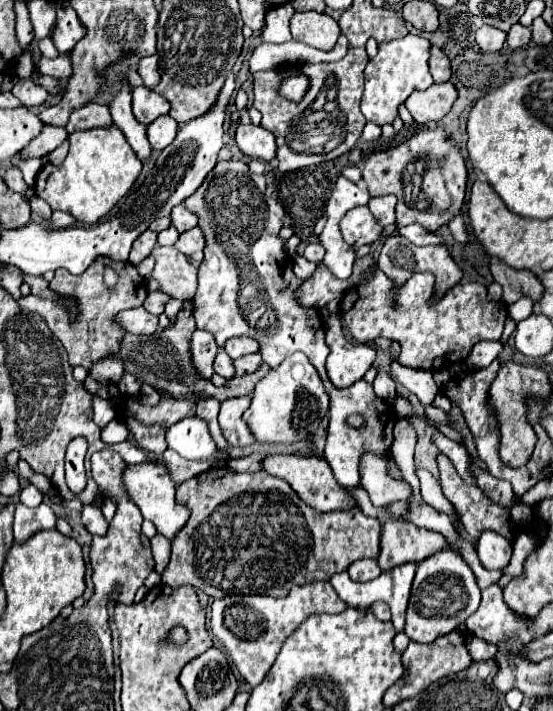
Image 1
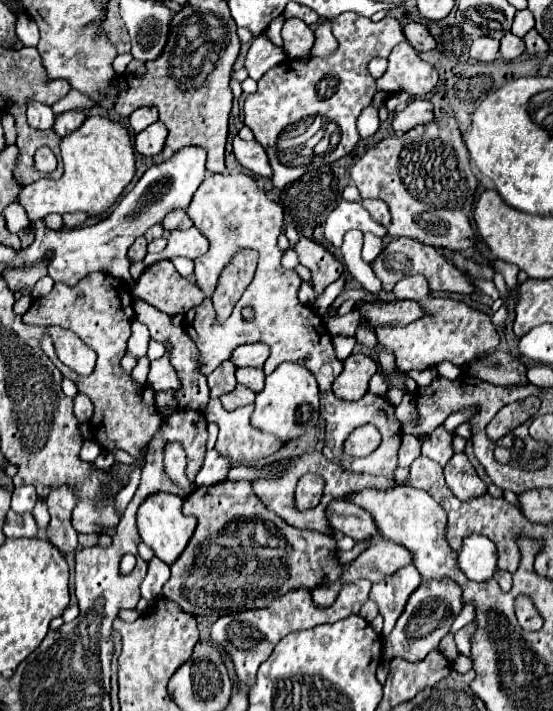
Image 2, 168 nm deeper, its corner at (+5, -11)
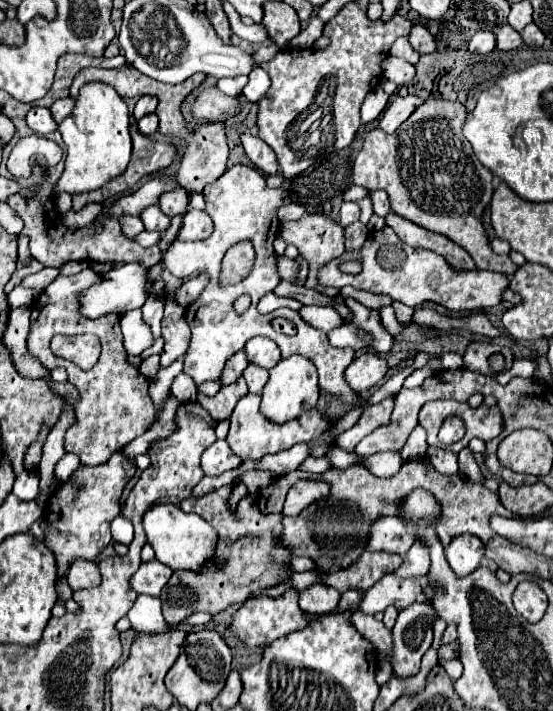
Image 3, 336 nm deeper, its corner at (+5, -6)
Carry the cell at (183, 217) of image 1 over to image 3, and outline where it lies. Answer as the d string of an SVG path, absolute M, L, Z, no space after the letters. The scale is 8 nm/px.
M183 189L177 191L169 191L165 195L161 195L159 199L159 207L167 217L175 217L175 215L185 215L189 211L189 195Z

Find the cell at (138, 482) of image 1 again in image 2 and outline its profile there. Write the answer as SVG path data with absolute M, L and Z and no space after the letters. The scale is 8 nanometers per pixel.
M155 494L149 496L137 512L137 528L141 534L141 540L155 552L155 556L159 560L163 560L165 564L173 564L181 552L187 548L195 526L197 526L197 518L195 516L185 516L181 512L181 504L183 500L179 500L179 496L171 496L171 494Z

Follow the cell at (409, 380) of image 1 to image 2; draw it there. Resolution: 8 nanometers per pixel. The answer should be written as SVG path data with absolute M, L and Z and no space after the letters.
M471 407L462 412L454 413L445 420L442 426L453 432L459 425L468 422L474 416L476 410L476 407Z

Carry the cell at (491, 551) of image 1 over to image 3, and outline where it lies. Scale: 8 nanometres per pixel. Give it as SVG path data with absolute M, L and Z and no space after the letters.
M457 535L449 547L445 547L445 557L459 577L471 575L471 571L475 571L485 557L483 543L479 543L475 535Z

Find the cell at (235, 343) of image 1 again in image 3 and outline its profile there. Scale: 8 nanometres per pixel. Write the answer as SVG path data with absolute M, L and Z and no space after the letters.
M255 337L247 343L245 347L247 359L263 369L271 369L277 365L277 361L281 359L279 355L279 347L275 345L275 341L267 339L267 337Z

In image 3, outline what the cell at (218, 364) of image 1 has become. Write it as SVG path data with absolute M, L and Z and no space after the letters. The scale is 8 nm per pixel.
M239 351L239 353L235 353L231 359L227 359L227 367L223 369L223 375L219 377L221 385L231 385L231 383L235 383L235 379L241 377L243 369L247 367L247 363L249 363L249 361L247 361L247 357L245 357L243 351Z

